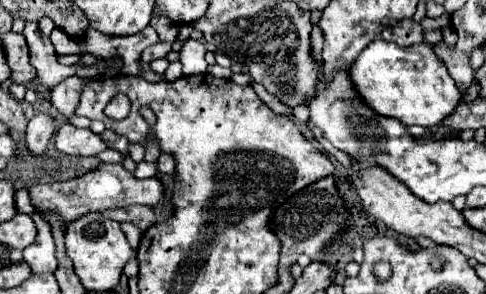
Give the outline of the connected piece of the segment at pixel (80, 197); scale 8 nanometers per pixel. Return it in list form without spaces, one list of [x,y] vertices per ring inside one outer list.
[[[98,164],[88,174],[74,178],[74,180],[52,182],[52,184],[34,184],[30,188],[30,198],[32,198],[32,204],[40,212],[54,210],[66,220],[66,224],[70,224],[76,218],[84,216],[86,212],[104,212],[108,208],[126,208],[132,204],[156,206],[164,200],[164,186],[156,176],[148,178],[148,180],[134,178],[132,172],[128,172],[122,164]]]

